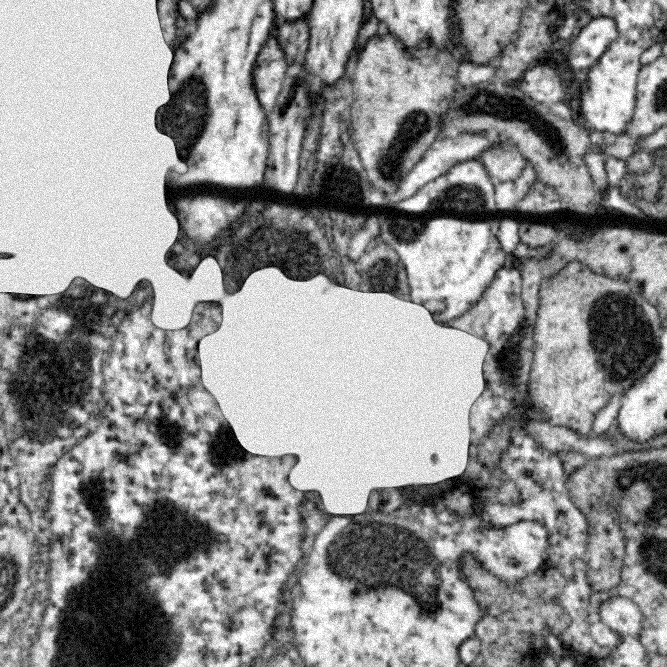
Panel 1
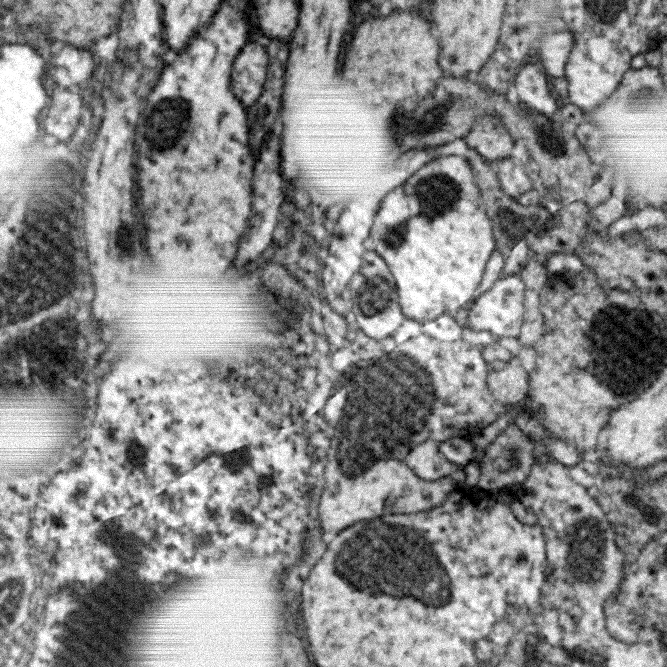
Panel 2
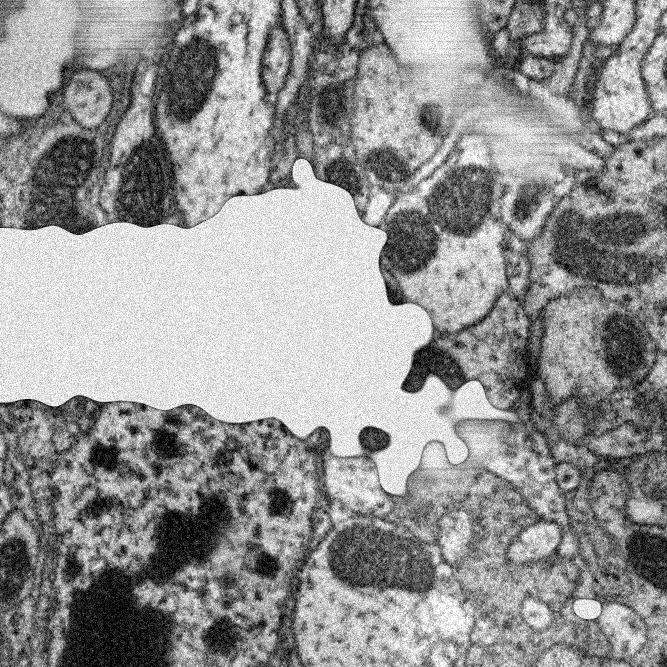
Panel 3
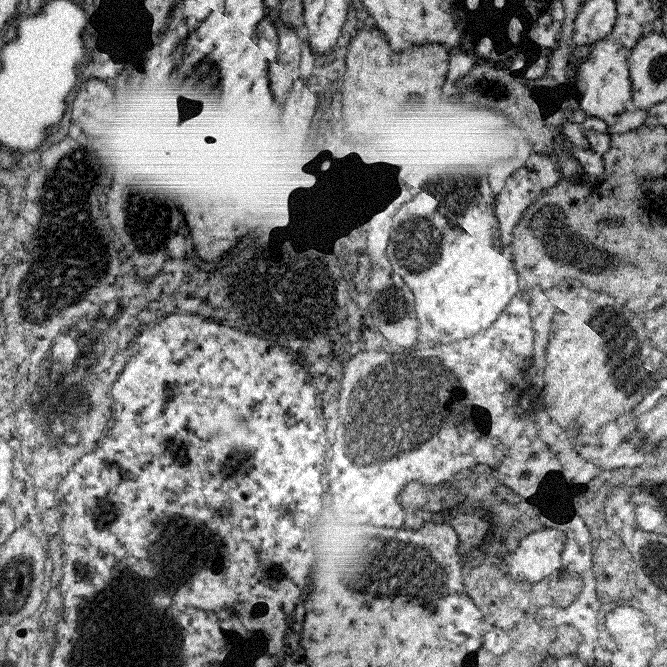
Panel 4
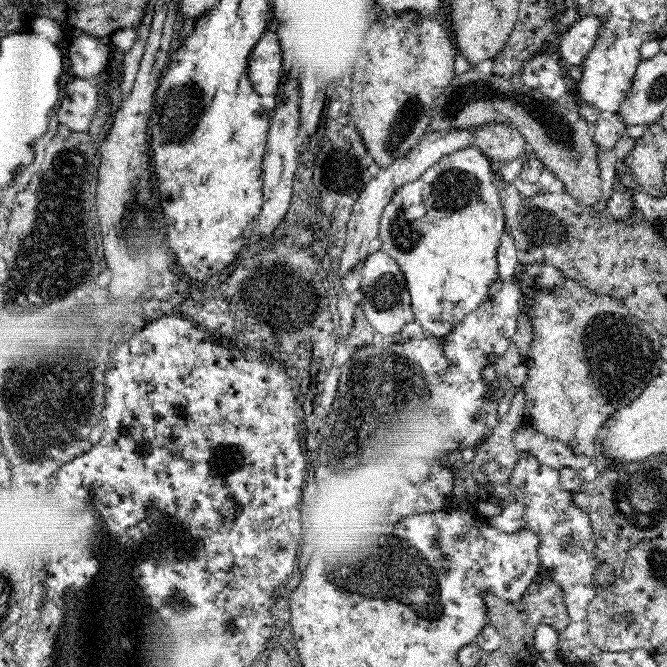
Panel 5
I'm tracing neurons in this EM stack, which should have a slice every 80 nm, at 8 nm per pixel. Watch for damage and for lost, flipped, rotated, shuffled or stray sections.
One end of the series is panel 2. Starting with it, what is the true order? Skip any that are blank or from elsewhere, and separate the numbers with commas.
2, 5, 1, 4, 3

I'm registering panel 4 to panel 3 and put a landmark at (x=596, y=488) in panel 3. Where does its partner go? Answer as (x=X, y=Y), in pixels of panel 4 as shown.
(x=606, y=495)

